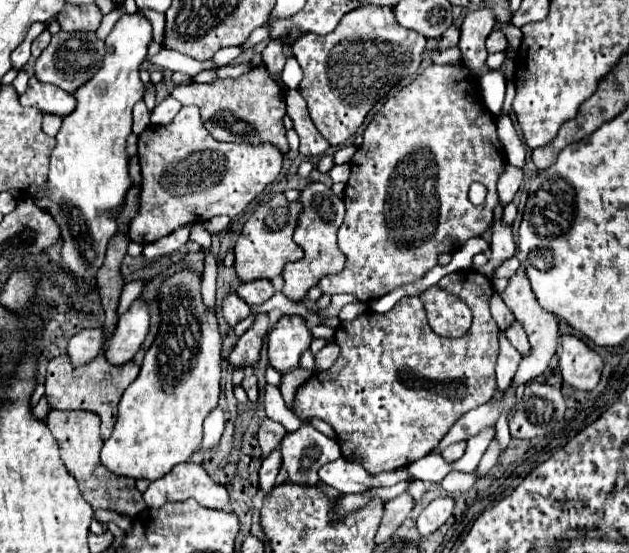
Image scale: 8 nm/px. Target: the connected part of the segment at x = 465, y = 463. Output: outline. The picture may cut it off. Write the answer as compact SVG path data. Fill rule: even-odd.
M488 427L488 429L482 429L478 435L470 437L468 439L468 449L464 453L464 457L460 457L458 461L454 461L454 465L458 465L458 471L474 471L486 451L486 447L490 445L490 441L494 439L494 427Z

